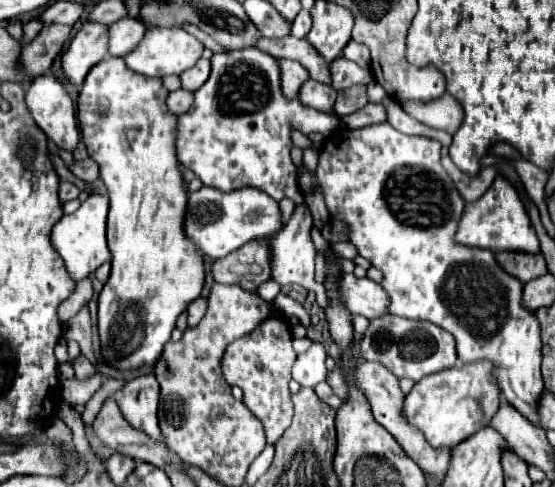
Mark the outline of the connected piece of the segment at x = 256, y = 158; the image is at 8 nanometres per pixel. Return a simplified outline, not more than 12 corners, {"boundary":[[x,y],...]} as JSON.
{"boundary":[[214,53],[178,119],[178,161],[220,191],[304,201],[294,129],[340,121],[286,99],[276,57]]}

